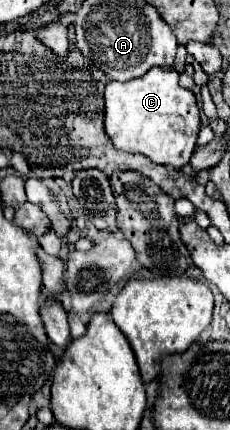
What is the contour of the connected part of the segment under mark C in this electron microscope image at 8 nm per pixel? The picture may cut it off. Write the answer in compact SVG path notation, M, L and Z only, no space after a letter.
M161 66L151 68L151 72L131 82L111 80L105 86L105 130L117 150L139 152L155 164L181 170L189 164L197 146L199 110L195 94L179 84L179 72Z

